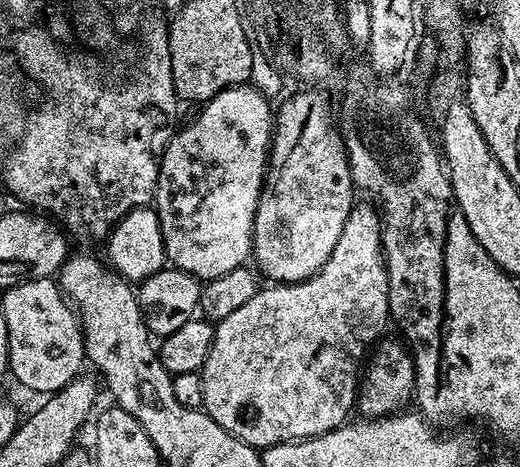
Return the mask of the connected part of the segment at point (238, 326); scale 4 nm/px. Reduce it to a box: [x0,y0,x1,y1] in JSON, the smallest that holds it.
[198,201,389,448]

